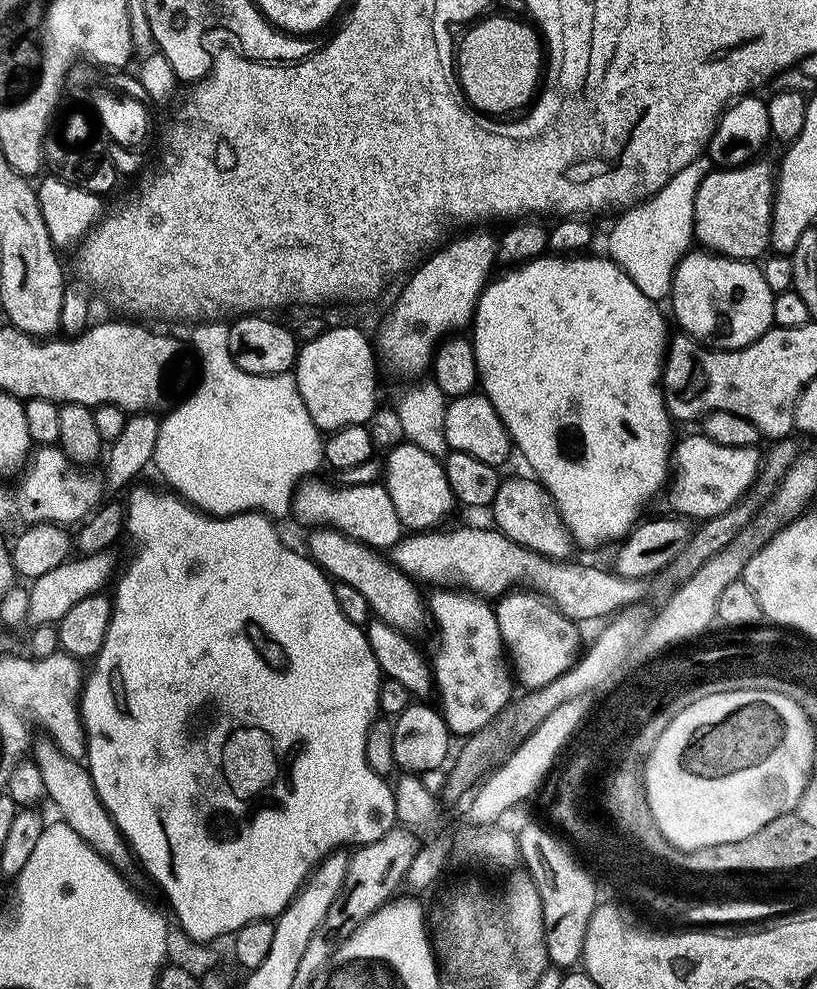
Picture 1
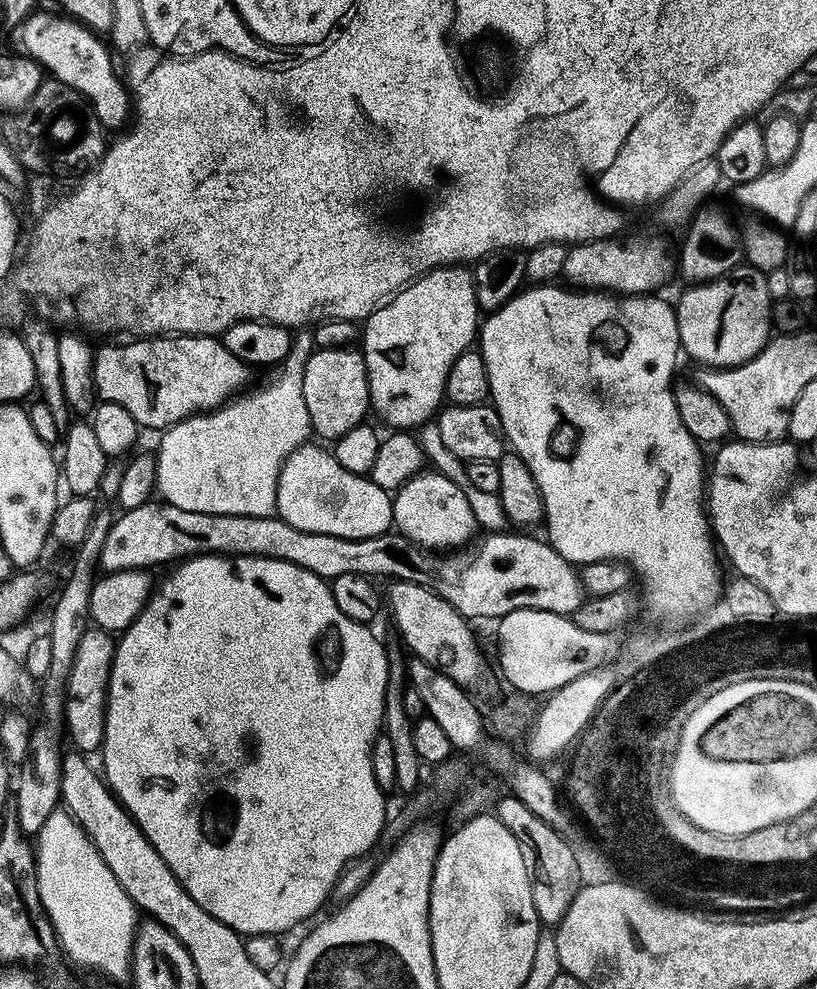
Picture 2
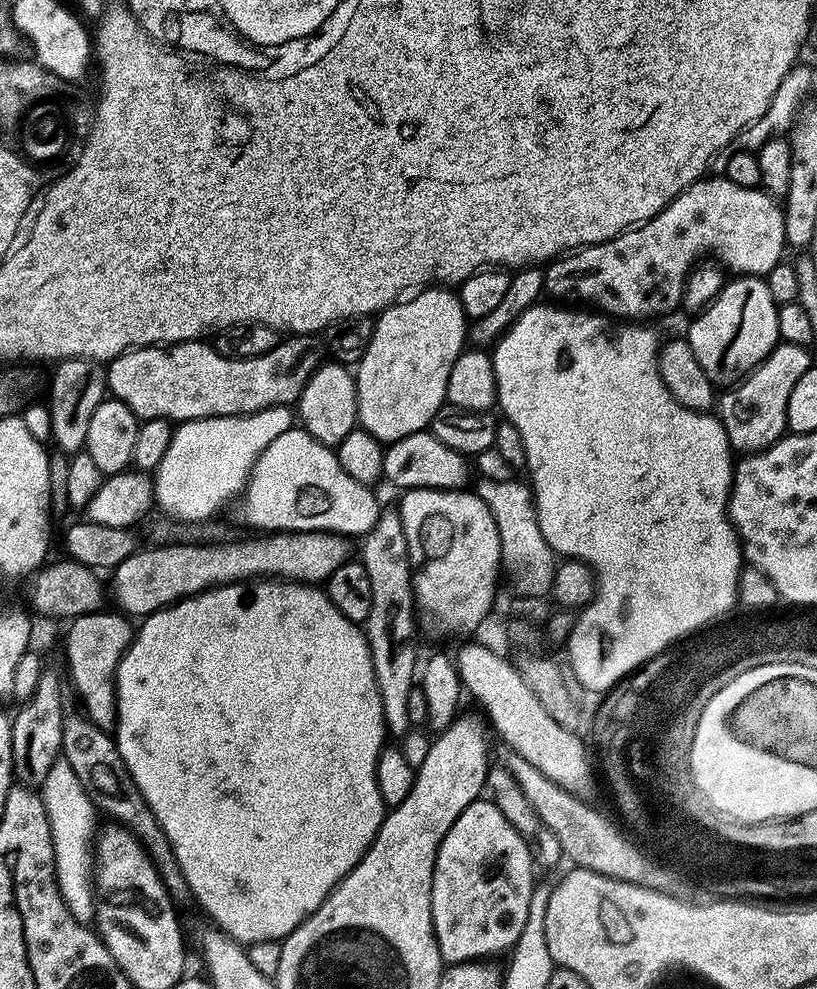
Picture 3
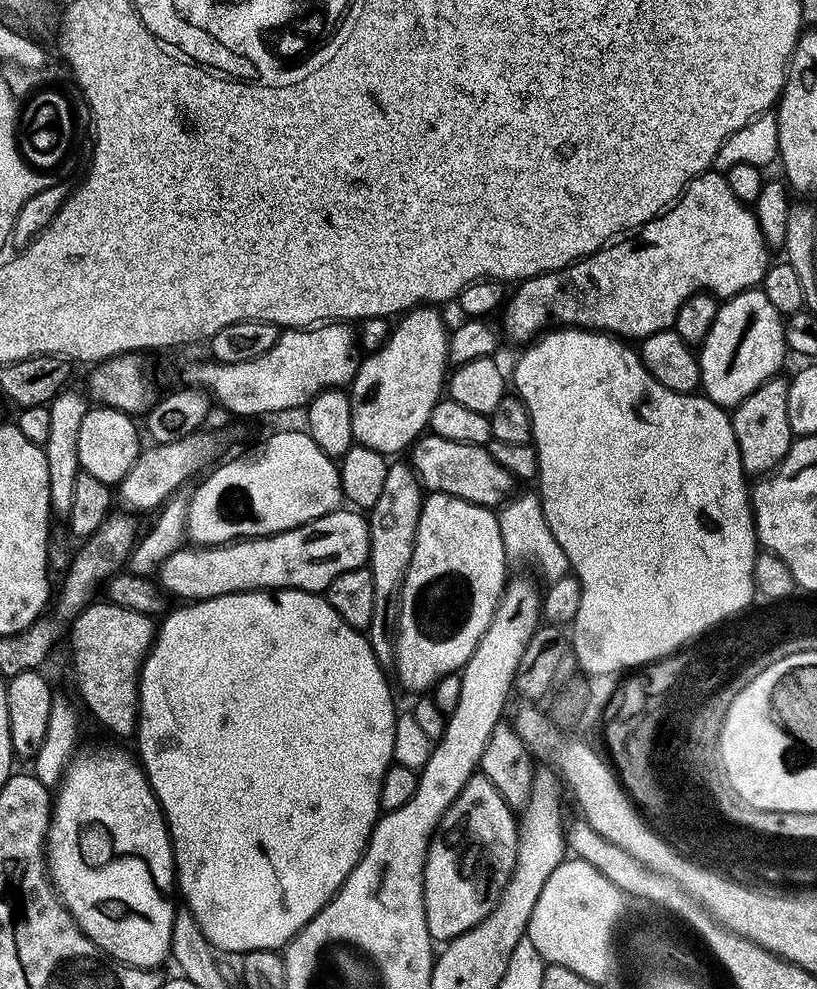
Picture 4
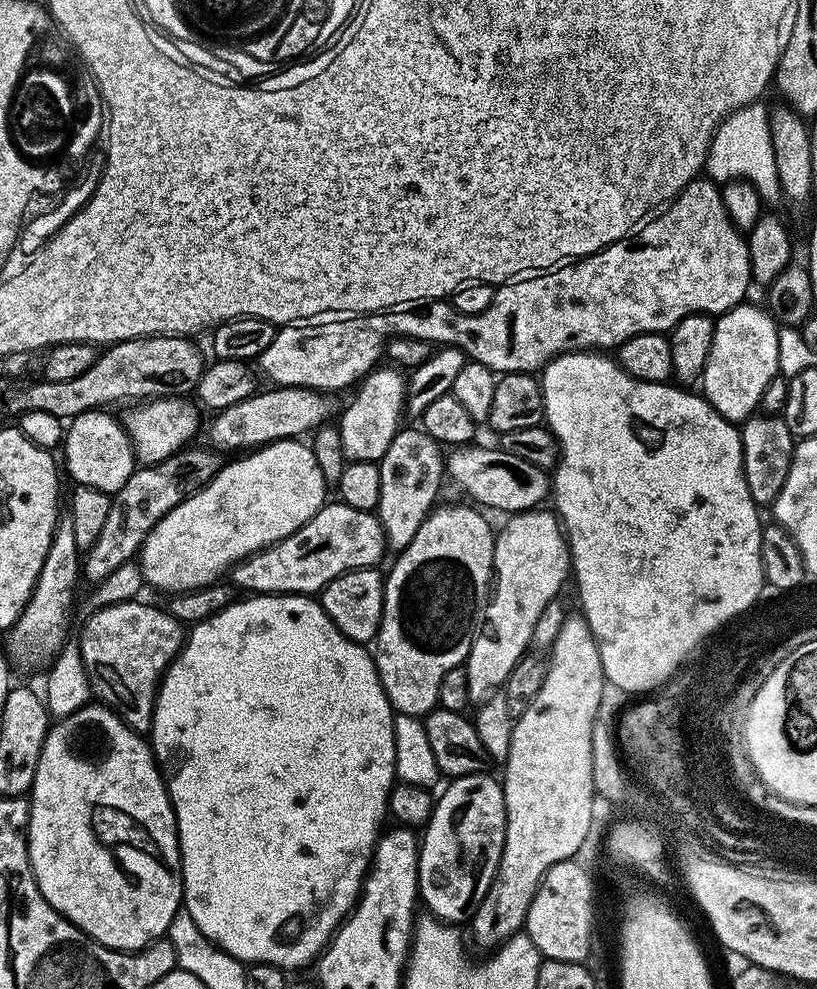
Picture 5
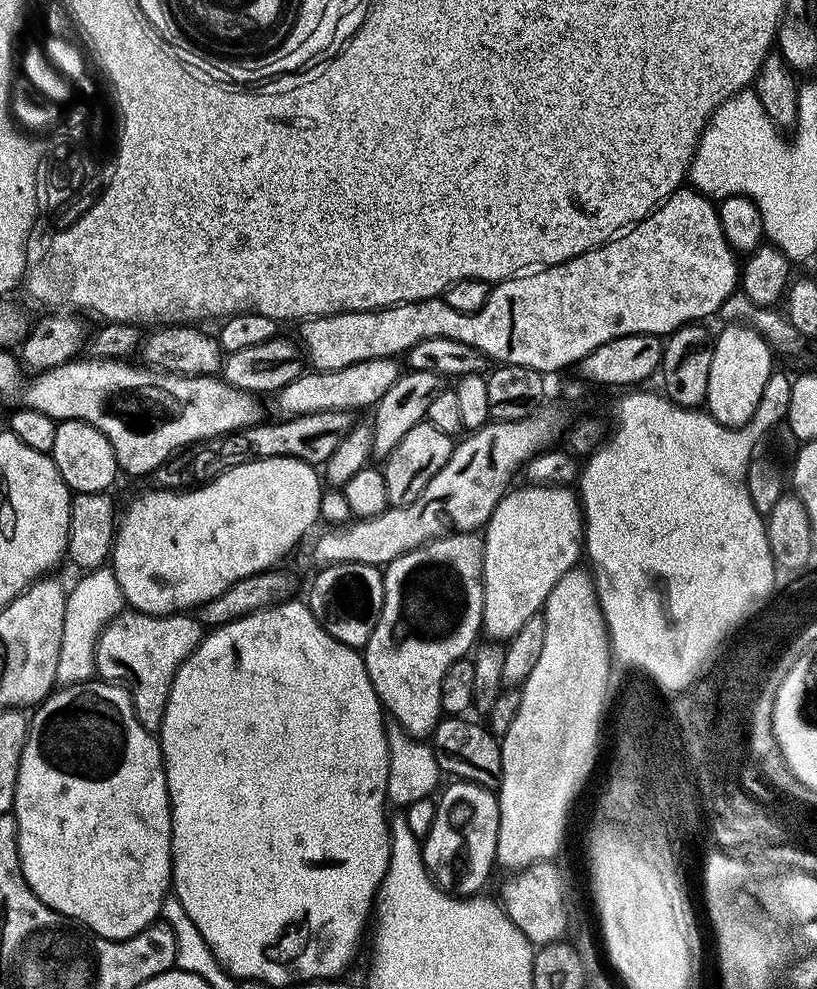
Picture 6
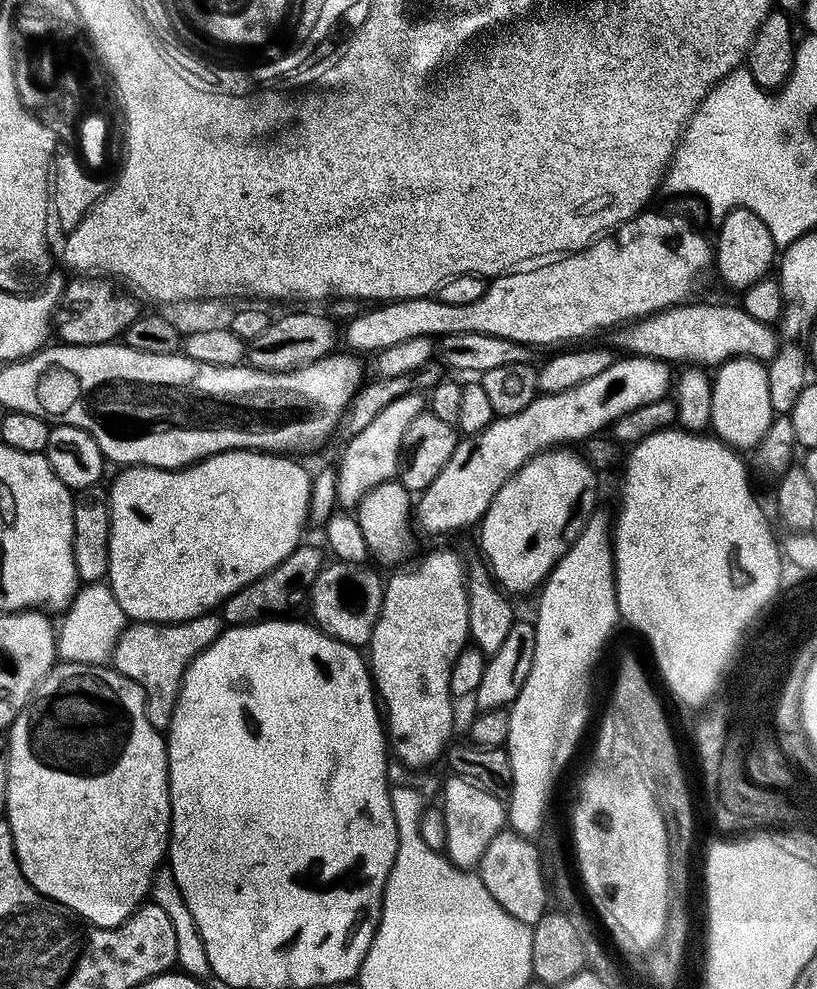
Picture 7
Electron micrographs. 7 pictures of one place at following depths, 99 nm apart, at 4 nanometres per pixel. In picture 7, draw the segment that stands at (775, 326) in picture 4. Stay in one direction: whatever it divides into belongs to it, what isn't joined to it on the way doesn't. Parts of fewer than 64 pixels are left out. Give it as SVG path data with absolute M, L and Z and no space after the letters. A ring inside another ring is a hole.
M738 356L715 369L712 382L711 431L729 448L752 450L763 438L774 419L770 400L768 369L759 360Z

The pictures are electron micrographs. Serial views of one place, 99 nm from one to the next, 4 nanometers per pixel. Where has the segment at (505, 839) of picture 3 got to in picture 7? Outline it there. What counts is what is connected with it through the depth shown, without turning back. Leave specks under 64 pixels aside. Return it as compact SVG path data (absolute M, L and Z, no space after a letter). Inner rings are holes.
M453 775L452 780L444 784L444 802L446 842L443 851L458 868L472 870L479 865L486 846L496 837L506 824L506 804L501 797L482 790L474 782L463 776Z

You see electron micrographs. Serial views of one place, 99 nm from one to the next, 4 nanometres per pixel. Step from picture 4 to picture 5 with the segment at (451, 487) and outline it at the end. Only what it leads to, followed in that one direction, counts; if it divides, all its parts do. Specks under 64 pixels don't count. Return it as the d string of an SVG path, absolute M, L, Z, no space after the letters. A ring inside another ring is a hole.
M471 444L471 445L459 445L456 447L453 447L445 457L445 473L447 476L447 479L451 482L451 480L464 492L466 492L472 499L476 500L474 501L477 505L480 505L481 507L484 507L485 509L488 508L494 508L500 512L504 512L503 514L515 514L517 512L527 512L531 511L532 509L535 509L536 507L539 507L541 504L539 504L544 498L545 500L549 497L549 494L551 493L551 477L549 476L549 473L540 467L530 464L530 462L524 460L523 458L519 458L518 456L514 456L510 453L506 453L505 451L494 447L493 448L486 448L484 446L478 446L479 444Z

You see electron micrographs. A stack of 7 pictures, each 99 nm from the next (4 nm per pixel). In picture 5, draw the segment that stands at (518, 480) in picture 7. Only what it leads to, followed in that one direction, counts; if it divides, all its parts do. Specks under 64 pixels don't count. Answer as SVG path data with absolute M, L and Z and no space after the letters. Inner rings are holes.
M542 511L509 515L504 529L495 533L492 559L494 587L463 665L468 675L469 701L480 702L495 697L503 689L516 663L529 651L528 642L540 626L543 610L551 600L561 595L560 587L567 580L569 583L572 555L568 553L568 541L555 511Z

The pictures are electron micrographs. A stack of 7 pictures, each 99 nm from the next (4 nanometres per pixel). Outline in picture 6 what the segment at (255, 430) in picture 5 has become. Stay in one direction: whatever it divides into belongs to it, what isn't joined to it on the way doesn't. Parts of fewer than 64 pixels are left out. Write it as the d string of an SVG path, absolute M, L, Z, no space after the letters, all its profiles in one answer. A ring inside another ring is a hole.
M395 357L386 359L367 359L366 362L354 363L342 370L317 372L310 370L301 373L294 382L288 383L276 394L275 400L283 415L306 416L309 413L320 413L322 410L351 411L358 408L373 407L390 386L402 374L402 366ZM309 372L309 373L308 373Z

